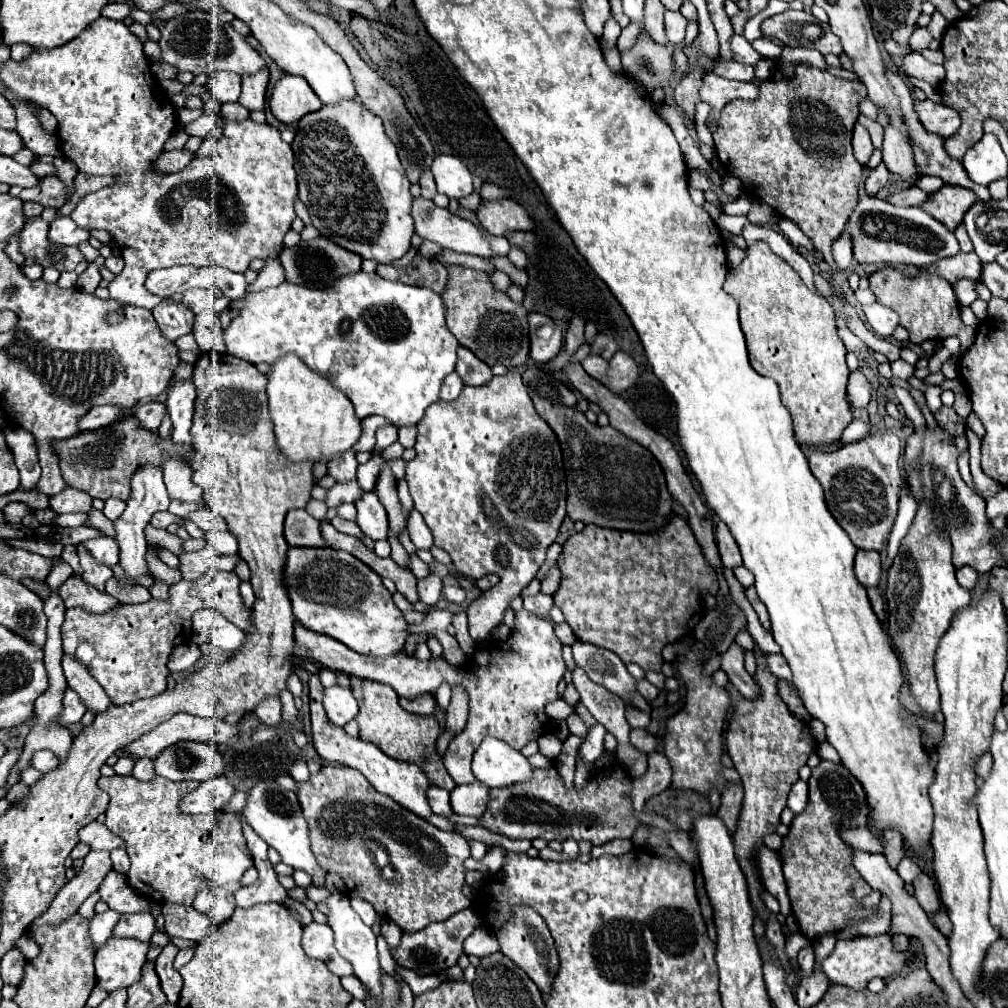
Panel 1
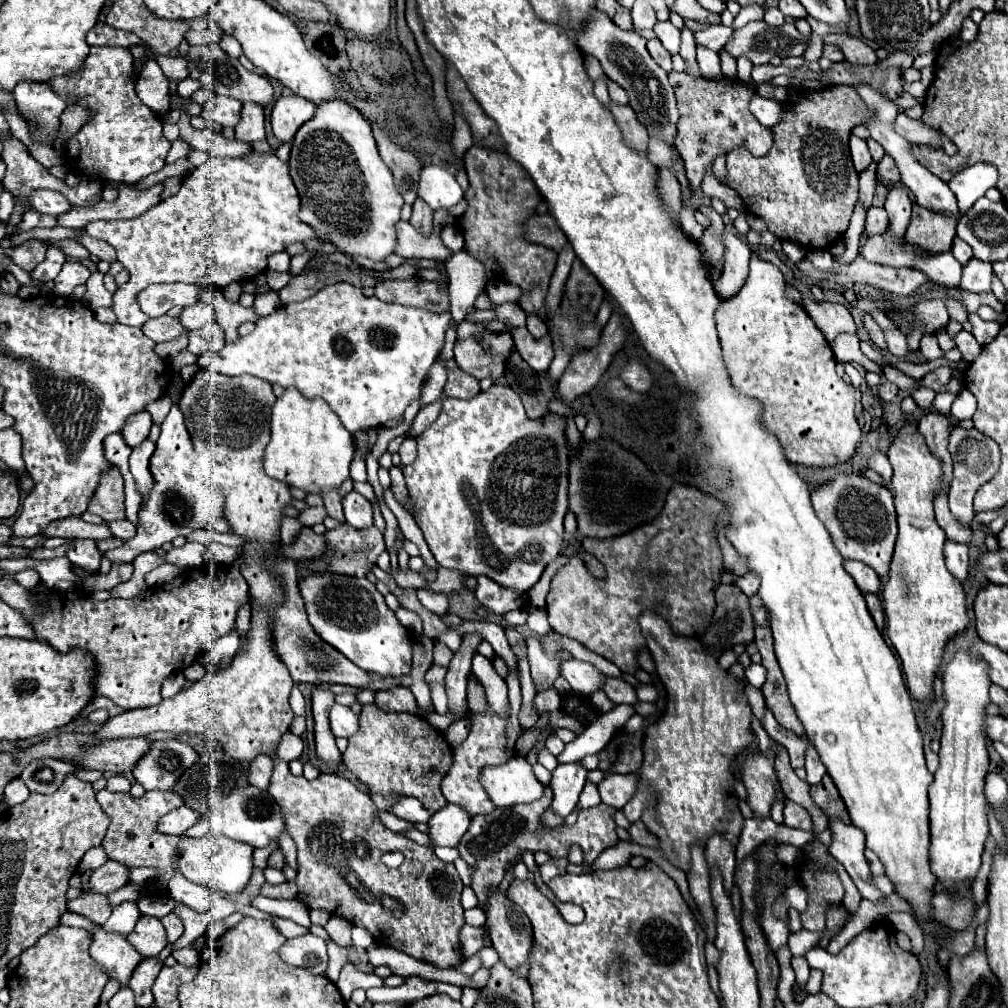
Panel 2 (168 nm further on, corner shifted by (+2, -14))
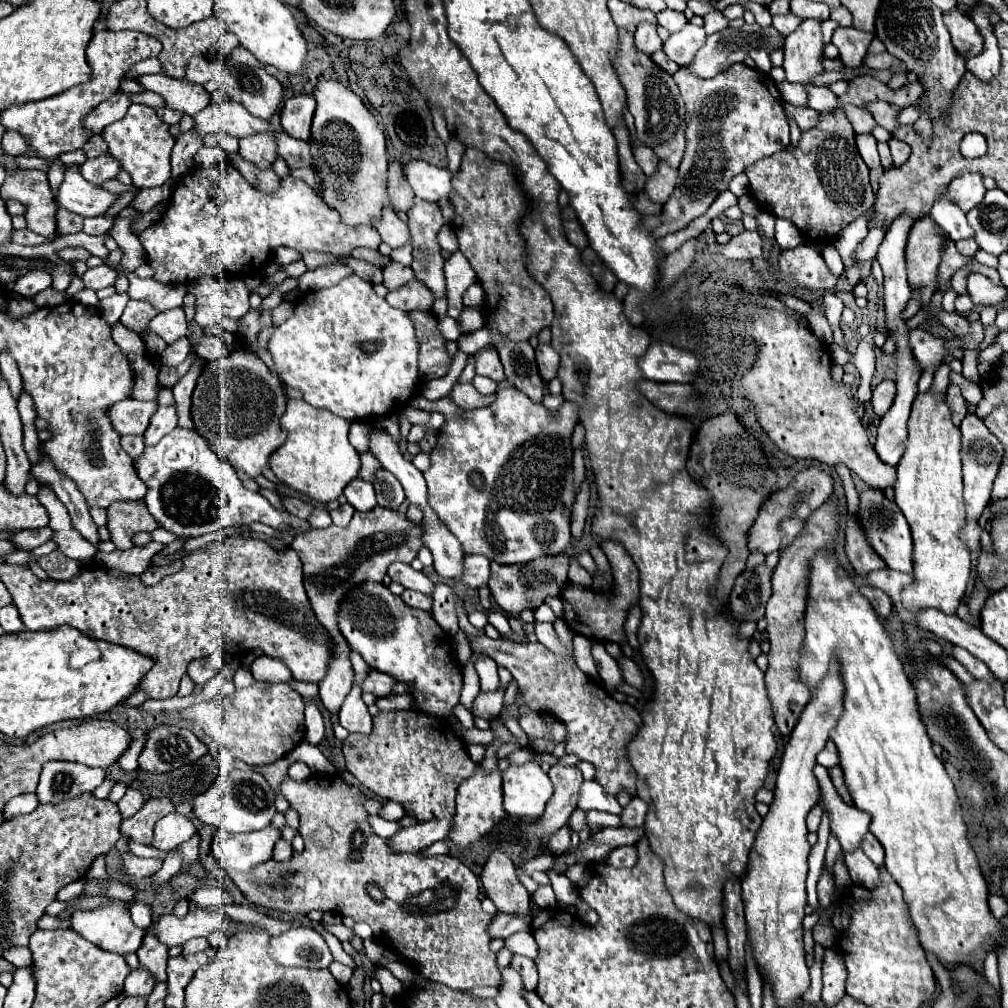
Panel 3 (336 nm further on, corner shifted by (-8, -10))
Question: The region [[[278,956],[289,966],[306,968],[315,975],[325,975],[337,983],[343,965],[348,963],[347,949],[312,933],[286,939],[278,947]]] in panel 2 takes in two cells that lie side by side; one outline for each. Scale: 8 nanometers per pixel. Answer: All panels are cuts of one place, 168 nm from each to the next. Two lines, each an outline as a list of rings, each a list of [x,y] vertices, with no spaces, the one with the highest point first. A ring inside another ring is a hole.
[[[312,933],[286,939],[278,947],[278,956],[289,966],[306,968],[315,975],[324,975],[328,965],[325,940]]]
[[[327,941],[326,946],[328,950],[328,965],[324,975],[329,980],[332,980],[333,983],[337,983],[340,978],[341,968],[348,963],[347,949],[337,946],[333,941]]]

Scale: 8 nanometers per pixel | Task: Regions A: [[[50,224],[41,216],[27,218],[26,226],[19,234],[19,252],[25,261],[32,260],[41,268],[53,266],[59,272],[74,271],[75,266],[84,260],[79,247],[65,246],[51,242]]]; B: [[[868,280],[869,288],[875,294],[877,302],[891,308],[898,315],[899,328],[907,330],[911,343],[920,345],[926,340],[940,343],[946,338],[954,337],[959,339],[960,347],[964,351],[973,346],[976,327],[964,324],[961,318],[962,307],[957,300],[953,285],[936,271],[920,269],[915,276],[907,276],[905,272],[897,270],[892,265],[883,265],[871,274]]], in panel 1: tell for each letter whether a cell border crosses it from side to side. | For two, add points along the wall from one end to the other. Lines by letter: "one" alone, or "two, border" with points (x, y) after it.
A: one
B: one

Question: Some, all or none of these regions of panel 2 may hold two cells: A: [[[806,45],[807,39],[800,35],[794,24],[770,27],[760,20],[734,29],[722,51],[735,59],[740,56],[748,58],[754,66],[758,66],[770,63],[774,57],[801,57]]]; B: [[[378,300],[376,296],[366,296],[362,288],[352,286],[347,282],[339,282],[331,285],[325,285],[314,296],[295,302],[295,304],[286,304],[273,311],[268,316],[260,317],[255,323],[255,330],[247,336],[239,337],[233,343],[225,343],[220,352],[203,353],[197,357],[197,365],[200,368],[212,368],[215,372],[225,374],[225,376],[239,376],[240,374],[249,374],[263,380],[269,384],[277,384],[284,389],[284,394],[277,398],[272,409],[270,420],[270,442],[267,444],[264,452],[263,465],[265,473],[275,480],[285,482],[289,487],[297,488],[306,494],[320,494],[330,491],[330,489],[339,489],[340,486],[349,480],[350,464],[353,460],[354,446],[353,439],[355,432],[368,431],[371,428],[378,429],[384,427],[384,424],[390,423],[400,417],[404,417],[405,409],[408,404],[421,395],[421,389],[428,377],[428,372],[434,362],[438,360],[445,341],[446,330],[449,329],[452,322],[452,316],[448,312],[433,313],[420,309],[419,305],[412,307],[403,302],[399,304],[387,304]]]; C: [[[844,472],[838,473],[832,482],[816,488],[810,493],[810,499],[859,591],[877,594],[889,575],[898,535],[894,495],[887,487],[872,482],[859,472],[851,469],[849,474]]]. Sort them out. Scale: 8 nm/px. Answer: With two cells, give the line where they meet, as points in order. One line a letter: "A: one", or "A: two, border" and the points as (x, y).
A: one
B: two, border (286, 389), (294, 387), (309, 399), (321, 398), (353, 435)
C: two, border (844, 559), (850, 558), (863, 561), (882, 580)

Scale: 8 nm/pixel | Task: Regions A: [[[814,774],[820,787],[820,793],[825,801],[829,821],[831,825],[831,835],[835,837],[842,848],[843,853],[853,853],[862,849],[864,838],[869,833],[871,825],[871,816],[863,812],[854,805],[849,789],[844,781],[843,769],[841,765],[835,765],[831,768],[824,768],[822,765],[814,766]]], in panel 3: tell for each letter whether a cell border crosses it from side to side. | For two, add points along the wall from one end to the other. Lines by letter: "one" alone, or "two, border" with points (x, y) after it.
A: two, border (828, 769), (828, 776), (834, 790), (846, 803), (853, 805)

